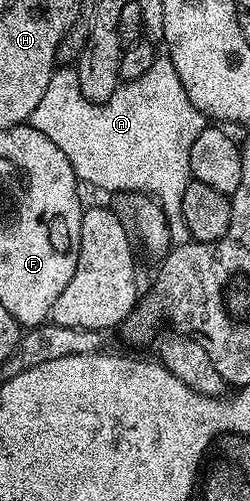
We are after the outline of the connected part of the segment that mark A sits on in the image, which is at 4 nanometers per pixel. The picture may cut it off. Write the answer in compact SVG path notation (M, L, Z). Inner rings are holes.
M156 56L153 67L149 67L149 71L141 75L141 79L120 84L112 97L101 105L95 105L85 99L85 95L81 95L74 68L56 68L49 79L49 87L45 87L41 101L32 111L29 123L37 131L41 131L45 139L61 147L65 159L69 159L69 167L73 167L76 178L84 186L92 185L93 188L104 189L107 193L135 189L131 191L154 199L163 208L172 246L191 244L191 232L181 211L181 199L185 199L185 187L193 180L189 167L189 151L193 151L197 135L201 135L205 128L205 115L189 99L181 83L181 75L177 75L177 67L173 67L170 57Z

